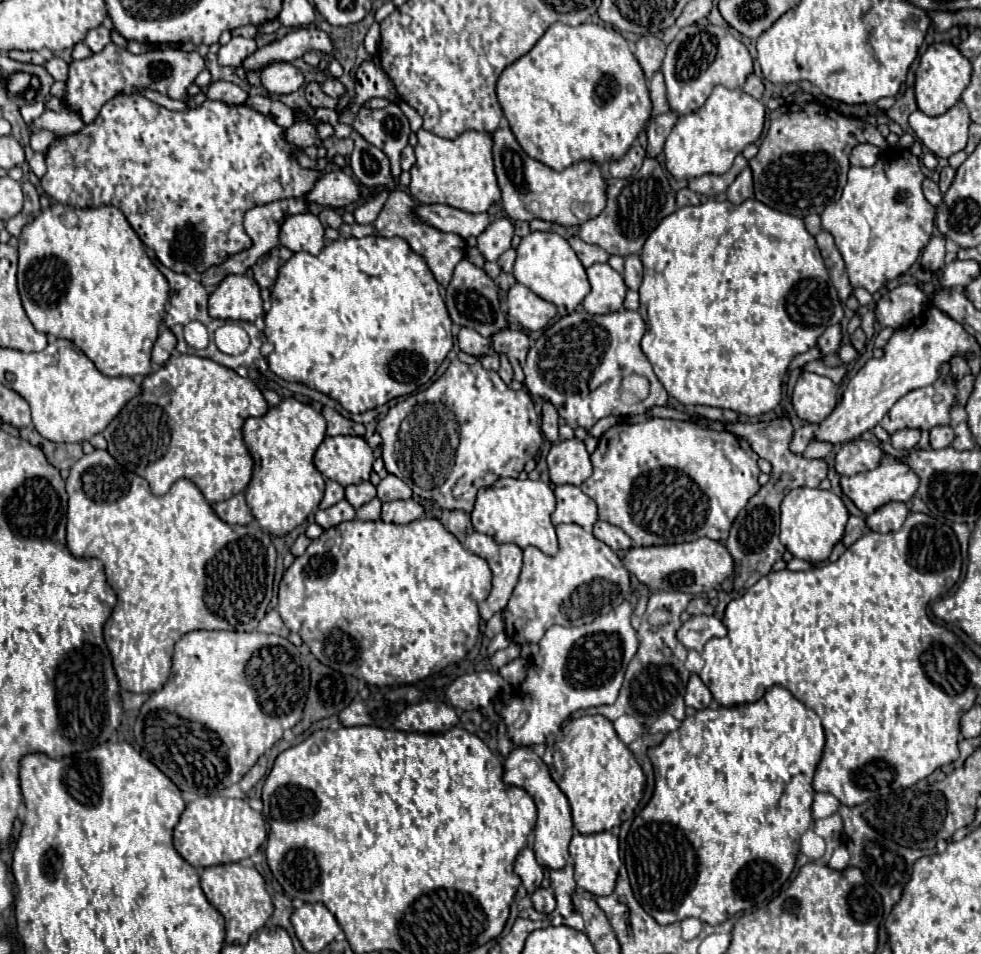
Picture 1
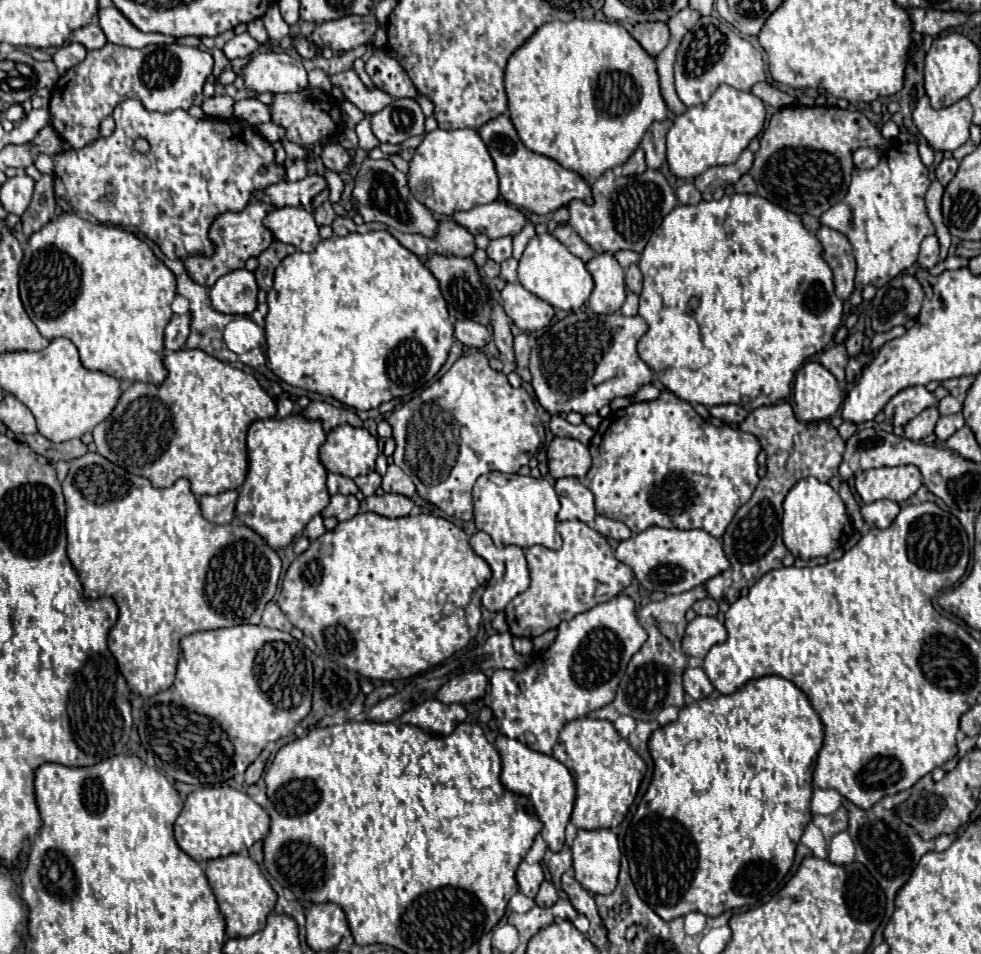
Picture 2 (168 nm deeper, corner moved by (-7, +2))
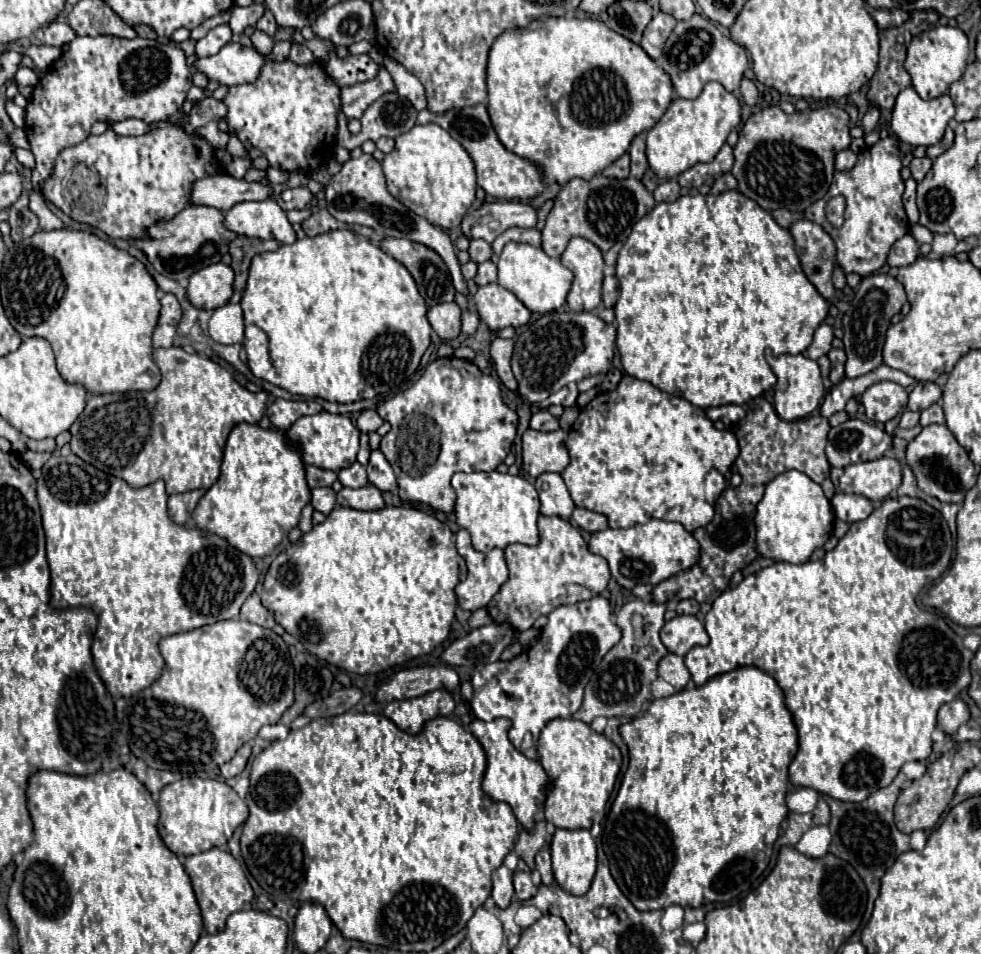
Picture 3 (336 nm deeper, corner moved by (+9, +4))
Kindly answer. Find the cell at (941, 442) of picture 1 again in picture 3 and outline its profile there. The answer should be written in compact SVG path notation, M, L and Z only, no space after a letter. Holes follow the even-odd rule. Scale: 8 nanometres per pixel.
M932 404L930 408L920 412L920 426L928 426L928 424L942 424L944 422L944 412L940 404Z

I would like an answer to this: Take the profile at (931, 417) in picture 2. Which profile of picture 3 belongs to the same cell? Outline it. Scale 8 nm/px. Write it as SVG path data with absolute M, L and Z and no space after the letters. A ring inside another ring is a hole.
M918 382L910 392L908 410L924 410L934 402L940 402L942 388L936 382Z

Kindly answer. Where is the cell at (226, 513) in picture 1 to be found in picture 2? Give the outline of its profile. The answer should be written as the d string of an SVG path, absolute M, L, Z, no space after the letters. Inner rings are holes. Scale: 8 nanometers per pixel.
M230 490L230 492L222 492L216 496L200 496L200 506L202 506L202 514L206 520L214 522L214 524L230 524L234 520L236 514L236 502L238 502L238 492Z

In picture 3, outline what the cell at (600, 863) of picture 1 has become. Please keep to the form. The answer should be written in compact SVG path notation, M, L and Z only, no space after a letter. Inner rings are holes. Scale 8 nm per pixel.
M556 830L550 842L556 884L582 896L588 892L596 872L596 842L588 830Z

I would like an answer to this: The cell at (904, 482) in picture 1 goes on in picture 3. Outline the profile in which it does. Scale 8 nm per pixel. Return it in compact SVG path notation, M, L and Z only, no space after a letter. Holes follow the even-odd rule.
M882 456L870 462L858 462L844 468L840 476L840 490L860 494L872 502L884 500L902 482L900 464L892 456Z

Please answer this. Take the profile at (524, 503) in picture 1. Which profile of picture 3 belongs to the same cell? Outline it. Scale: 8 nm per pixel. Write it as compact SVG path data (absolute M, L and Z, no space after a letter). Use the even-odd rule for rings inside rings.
M470 472L454 474L452 488L456 492L456 522L460 528L466 528L472 536L472 546L478 552L490 552L492 548L506 548L508 544L520 542L534 546L538 544L538 510L540 500L536 488L522 476L492 472Z

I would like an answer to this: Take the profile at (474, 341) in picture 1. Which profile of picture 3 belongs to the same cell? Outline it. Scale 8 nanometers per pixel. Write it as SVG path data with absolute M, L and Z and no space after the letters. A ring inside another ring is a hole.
M456 302L452 304L436 304L430 306L426 312L426 318L430 322L430 326L436 330L436 334L446 340L452 342L458 338L460 334L460 306Z

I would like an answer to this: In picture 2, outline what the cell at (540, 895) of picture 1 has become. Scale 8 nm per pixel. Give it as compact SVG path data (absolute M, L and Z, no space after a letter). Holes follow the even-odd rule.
M542 882L538 894L536 894L536 904L542 906L542 908L548 908L548 906L554 906L558 902L558 892L554 888L552 882Z

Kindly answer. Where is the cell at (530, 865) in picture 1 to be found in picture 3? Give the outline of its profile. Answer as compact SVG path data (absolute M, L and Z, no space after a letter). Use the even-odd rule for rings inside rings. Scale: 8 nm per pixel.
M500 866L492 874L492 900L496 902L498 908L508 908L514 896L512 888L512 872L506 866Z

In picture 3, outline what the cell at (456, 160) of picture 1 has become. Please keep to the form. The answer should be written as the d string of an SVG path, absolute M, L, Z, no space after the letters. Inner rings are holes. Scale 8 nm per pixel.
M438 124L414 126L396 138L396 146L382 160L388 192L406 208L440 228L456 228L476 198L476 172L468 152Z

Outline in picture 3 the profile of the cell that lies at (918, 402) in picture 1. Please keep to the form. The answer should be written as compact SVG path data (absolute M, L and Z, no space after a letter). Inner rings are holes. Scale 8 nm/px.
M878 382L872 384L864 394L862 394L862 404L866 408L868 420L876 422L888 422L890 418L898 416L908 402L908 392L896 384L896 382Z

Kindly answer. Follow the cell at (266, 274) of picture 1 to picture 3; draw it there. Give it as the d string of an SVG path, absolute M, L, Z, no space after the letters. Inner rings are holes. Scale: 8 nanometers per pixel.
M236 236L236 240L232 240L232 244L228 244L230 248L230 256L232 256L232 270L234 270L234 290L242 292L246 286L246 278L248 278L248 268L250 268L250 260L260 254L260 252L268 252L268 250L276 250L280 246L278 240L260 240L260 238L248 238L248 236Z

